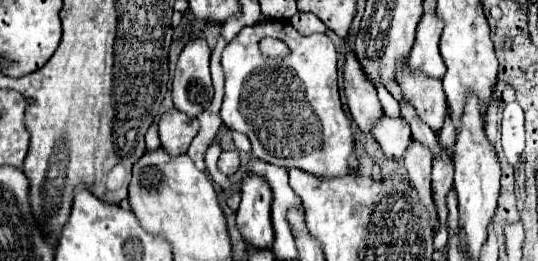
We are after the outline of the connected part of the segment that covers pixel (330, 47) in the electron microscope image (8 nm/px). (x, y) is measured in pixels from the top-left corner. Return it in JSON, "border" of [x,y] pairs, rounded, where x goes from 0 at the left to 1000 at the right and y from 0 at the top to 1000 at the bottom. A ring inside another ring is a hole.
{"border":[[[530,73],[496,80],[485,103],[452,103],[441,142],[414,188],[411,257],[418,280],[418,372],[411,402],[411,456],[429,502],[455,510],[470,556],[467,594],[515,625],[522,640],[548,640],[593,686],[641,678],[652,663],[649,602],[660,571],[649,456],[634,418],[626,341],[626,188],[604,126],[574,142],[556,134]],[[511,142],[537,172],[541,211],[533,226],[489,226],[481,203],[481,149]]]}

